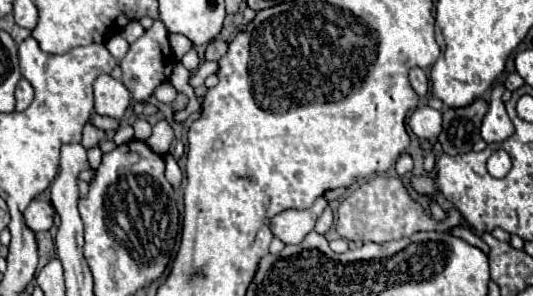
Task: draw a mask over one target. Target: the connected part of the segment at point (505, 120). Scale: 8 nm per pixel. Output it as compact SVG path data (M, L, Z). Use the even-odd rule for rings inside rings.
M497 83L491 91L489 111L487 111L483 125L481 125L481 135L487 143L501 143L515 133L513 123L505 111L503 101L501 101L501 93L503 93L503 85Z

